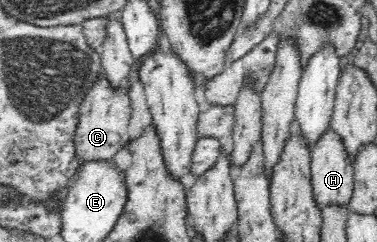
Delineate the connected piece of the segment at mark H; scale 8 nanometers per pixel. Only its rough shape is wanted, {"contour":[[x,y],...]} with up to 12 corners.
{"contour":[[332,131],[310,154],[319,212],[347,209],[354,166]]}

